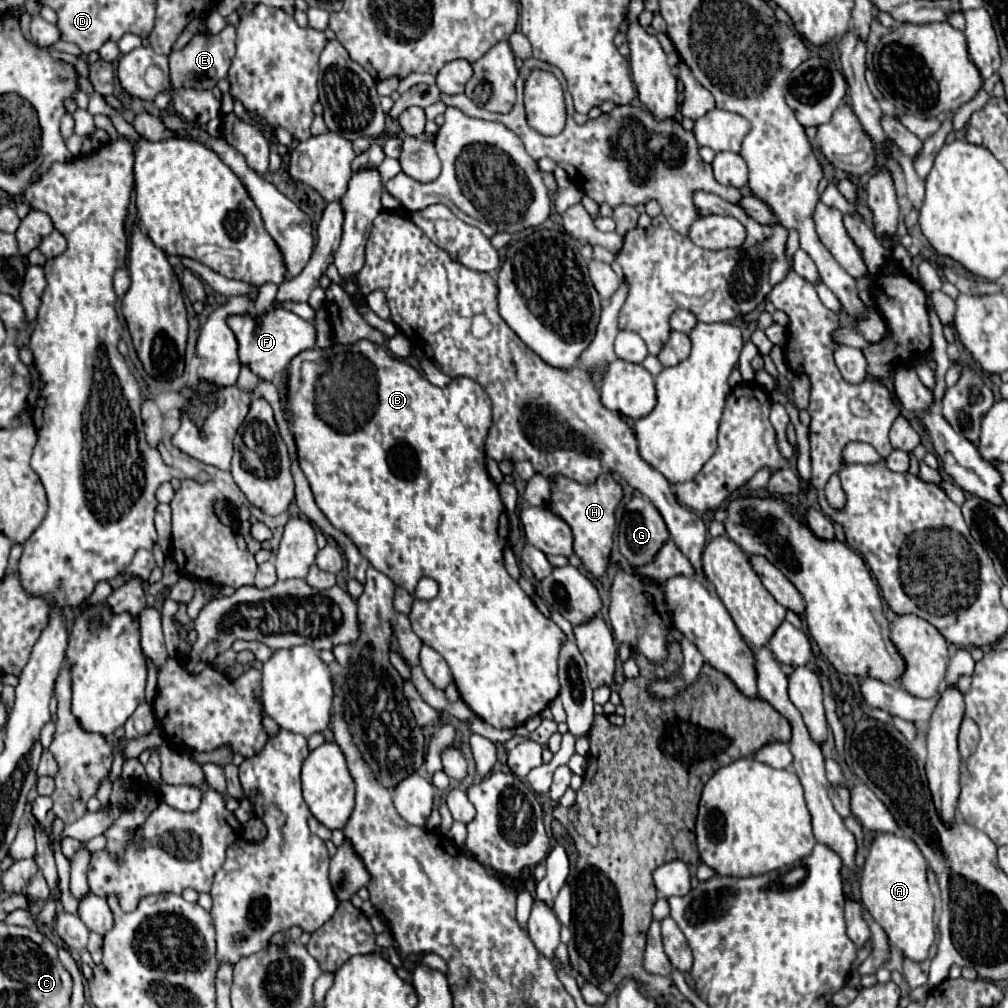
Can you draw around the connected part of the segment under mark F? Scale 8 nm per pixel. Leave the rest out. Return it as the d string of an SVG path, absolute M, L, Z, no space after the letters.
M271 308L263 312L261 318L255 318L253 314L241 314L241 316L229 316L227 318L229 328L233 330L237 342L239 342L239 360L243 366L249 366L251 372L255 372L261 380L273 382L277 374L281 374L293 356L299 352L315 346L315 326L299 318L297 314L285 310L285 308Z

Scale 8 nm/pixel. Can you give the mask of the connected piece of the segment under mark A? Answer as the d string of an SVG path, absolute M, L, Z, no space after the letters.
M877 834L861 872L861 896L863 906L887 932L891 944L901 948L907 958L923 962L935 940L935 924L933 894L927 884L927 860L915 842L895 834Z

